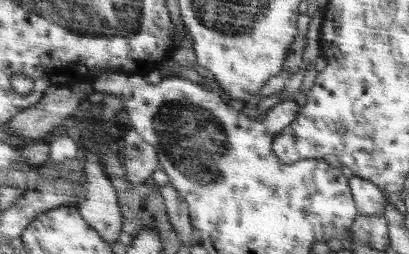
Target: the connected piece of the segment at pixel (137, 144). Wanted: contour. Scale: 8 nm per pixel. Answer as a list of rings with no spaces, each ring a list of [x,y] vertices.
[[[132,127],[125,138],[125,167],[127,179],[132,186],[141,186],[155,169],[159,168],[156,149],[147,143]]]

